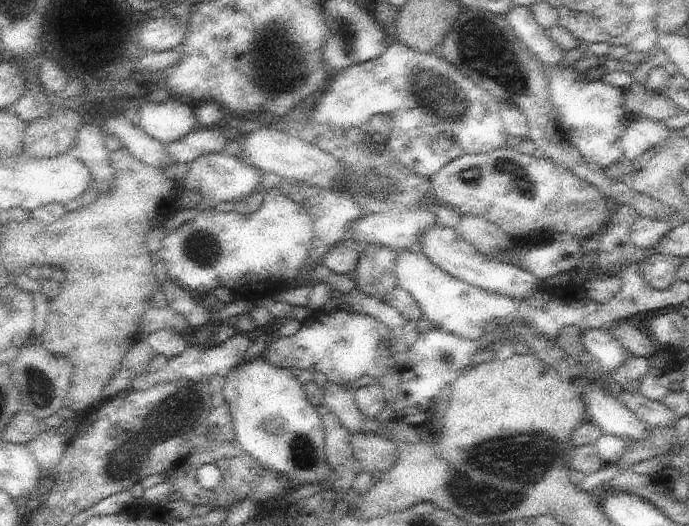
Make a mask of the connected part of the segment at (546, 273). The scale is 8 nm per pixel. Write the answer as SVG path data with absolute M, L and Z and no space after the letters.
M557 234L548 244L536 247L526 245L522 249L519 251L514 248L506 254L508 258L512 258L512 263L544 281L546 278L578 269L591 260L582 250L582 241L572 234Z

